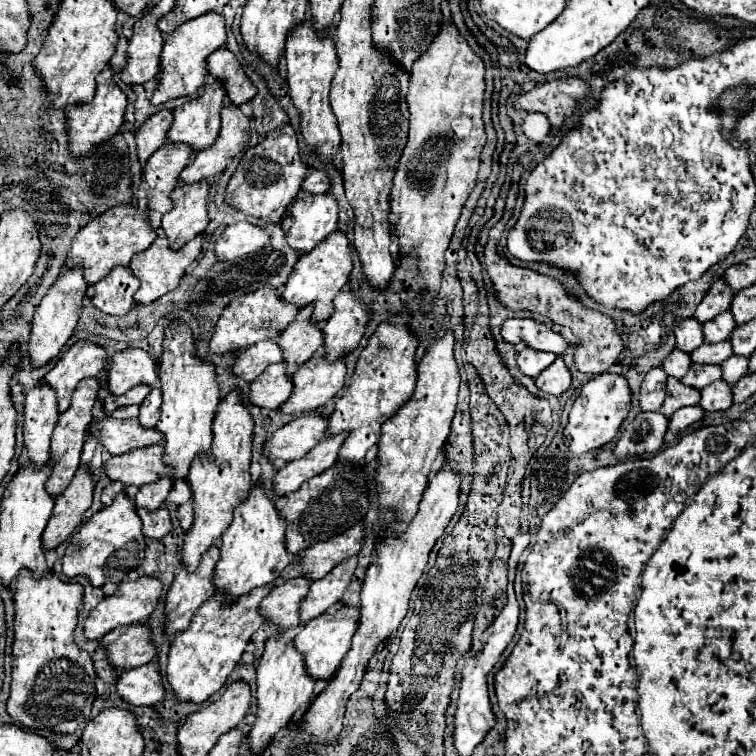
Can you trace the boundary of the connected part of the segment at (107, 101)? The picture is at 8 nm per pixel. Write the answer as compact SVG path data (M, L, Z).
M105 69L103 73L99 73L93 101L87 103L87 105L71 107L67 111L67 141L69 141L69 151L71 151L73 157L91 155L95 151L95 147L107 143L119 131L119 127L123 125L127 97L111 79L113 79L111 69Z

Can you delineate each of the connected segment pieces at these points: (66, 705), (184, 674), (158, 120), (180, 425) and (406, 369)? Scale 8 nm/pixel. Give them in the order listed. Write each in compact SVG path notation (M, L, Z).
M23 571L13 601L15 639L7 713L33 731L71 735L91 713L97 681L89 653L73 641L79 607L83 603L83 587L63 583L53 573L45 573L43 579L33 579L29 571Z
M271 585L259 587L231 605L225 603L223 595L213 595L195 611L189 627L173 637L167 655L167 681L177 701L203 703L223 687L229 673L239 663L251 635L265 623L259 615L259 603L269 591Z
M163 109L155 115L151 115L143 127L137 129L135 133L135 141L137 141L137 159L143 165L161 145L165 145L167 139L167 129L173 123L173 115L171 111Z
M175 321L165 331L163 347L165 351L159 365L163 403L161 419L157 421L155 429L165 437L165 463L173 469L171 479L177 483L179 479L187 477L193 459L211 451L211 425L219 405L219 387L215 383L215 367L195 359L195 341L185 323Z
M403 311L401 315L395 315L391 323L379 325L377 331L371 335L369 343L365 345L365 349L361 351L361 357L355 365L355 373L347 389L339 397L335 411L327 423L327 435L347 431L337 463L359 465L365 459L365 453L379 441L381 425L387 419L391 419L397 413L397 409L403 403L407 403L407 399L413 395L417 381L415 371L417 339L407 327L409 319L411 319L409 313Z

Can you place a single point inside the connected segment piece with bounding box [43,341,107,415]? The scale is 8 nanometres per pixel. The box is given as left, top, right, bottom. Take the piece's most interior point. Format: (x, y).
(83, 360)

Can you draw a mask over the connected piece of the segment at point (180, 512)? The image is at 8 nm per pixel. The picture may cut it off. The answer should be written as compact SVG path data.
M191 501L179 505L179 509L177 509L177 519L179 519L181 529L187 531L187 529L191 527L191 523L193 523L193 503L191 503Z

